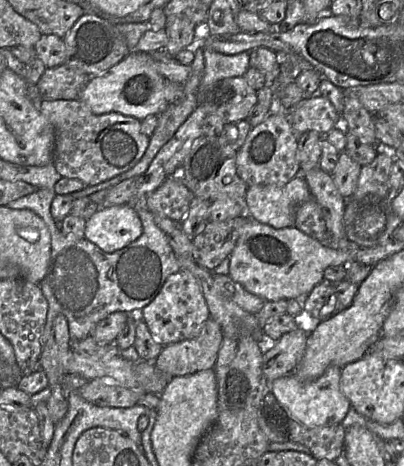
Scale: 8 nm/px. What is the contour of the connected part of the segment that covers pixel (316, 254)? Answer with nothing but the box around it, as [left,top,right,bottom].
[229,213,355,301]

